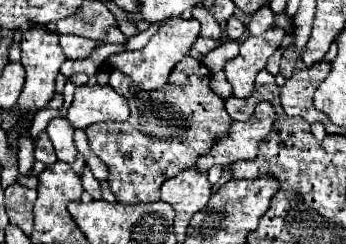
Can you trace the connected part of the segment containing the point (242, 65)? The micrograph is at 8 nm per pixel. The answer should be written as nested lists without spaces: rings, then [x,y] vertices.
[[[279,27],[267,30],[263,36],[249,36],[241,44],[239,56],[225,64],[225,76],[233,86],[235,98],[249,98],[253,92],[253,82],[259,70],[265,68],[269,56],[280,47],[286,33]]]

